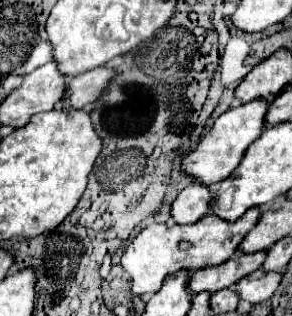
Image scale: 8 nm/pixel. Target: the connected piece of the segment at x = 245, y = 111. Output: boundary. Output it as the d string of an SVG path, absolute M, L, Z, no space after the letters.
M259 97L245 105L225 111L221 117L215 119L215 125L203 137L203 141L197 145L197 149L191 151L183 159L183 169L189 175L193 175L195 179L201 179L205 185L213 185L213 183L219 183L221 179L229 177L237 169L237 163L241 163L247 147L263 133L267 109L269 109L269 101Z

